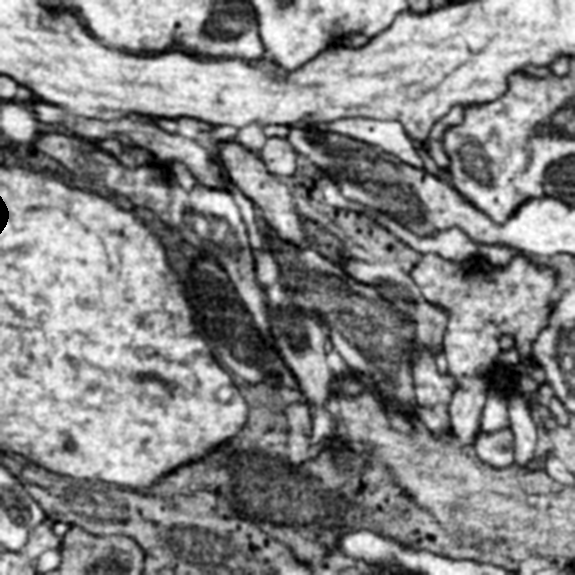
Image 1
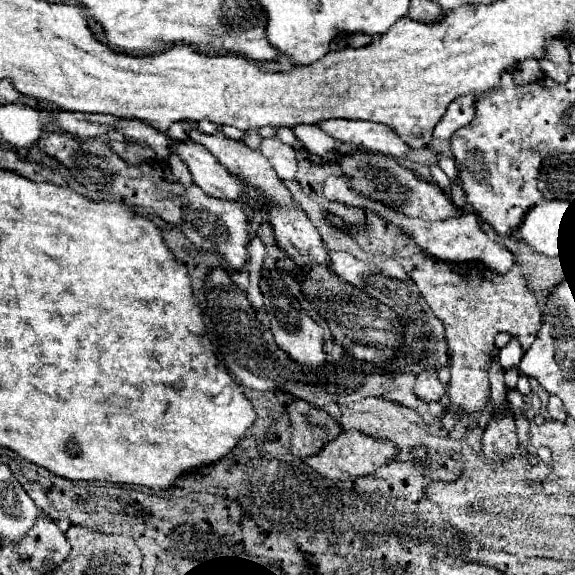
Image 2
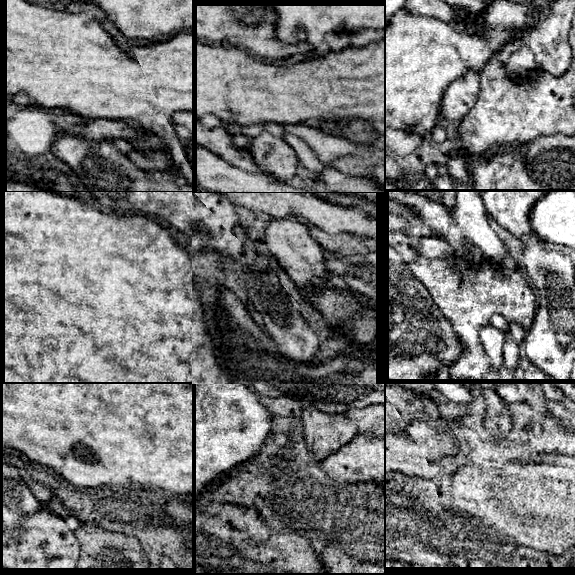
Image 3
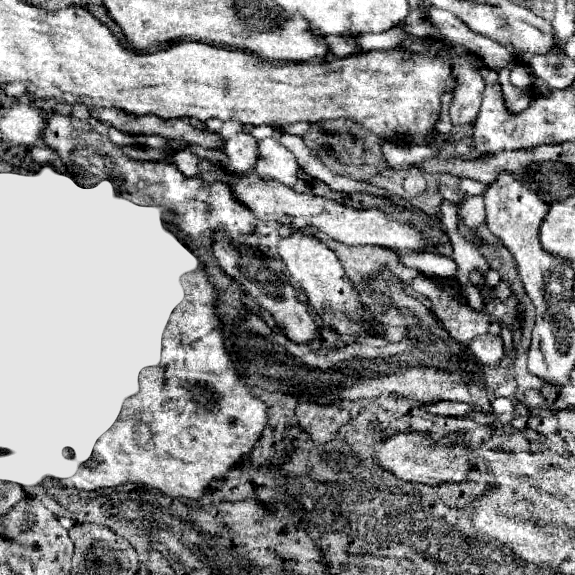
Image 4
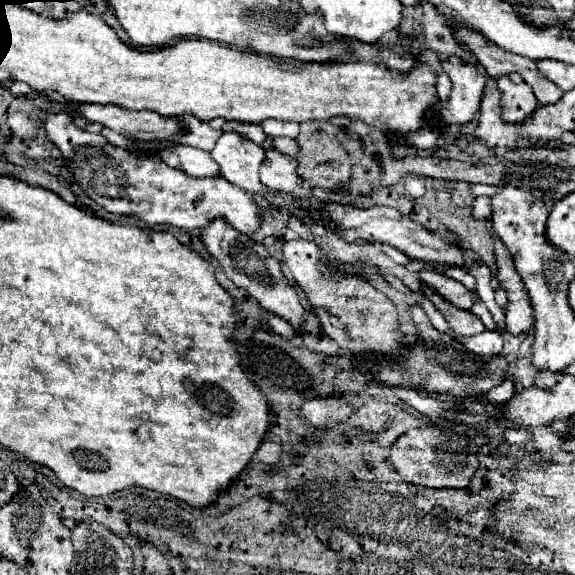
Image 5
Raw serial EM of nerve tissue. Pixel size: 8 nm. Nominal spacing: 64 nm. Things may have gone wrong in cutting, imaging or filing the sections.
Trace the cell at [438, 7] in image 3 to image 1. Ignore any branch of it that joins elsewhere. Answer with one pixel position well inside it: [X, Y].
[418, 1]

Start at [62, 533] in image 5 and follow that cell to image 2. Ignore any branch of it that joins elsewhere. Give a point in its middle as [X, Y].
[23, 563]

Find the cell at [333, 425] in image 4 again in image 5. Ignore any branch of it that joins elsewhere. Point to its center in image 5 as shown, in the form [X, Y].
[329, 412]

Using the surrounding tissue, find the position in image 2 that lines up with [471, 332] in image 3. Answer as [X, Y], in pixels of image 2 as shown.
[471, 345]

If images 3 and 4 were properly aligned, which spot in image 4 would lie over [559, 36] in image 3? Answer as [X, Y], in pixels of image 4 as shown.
[562, 48]

